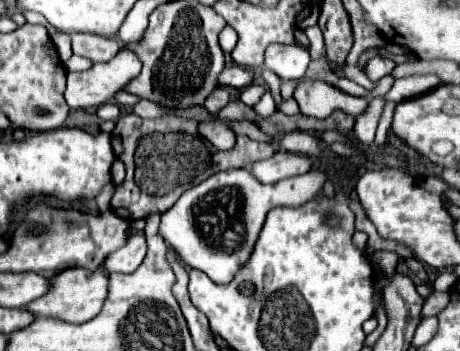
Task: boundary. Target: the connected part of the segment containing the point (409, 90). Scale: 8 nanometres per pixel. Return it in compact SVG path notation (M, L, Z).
M407 76L407 78L399 78L395 80L393 88L383 96L385 100L393 100L393 102L401 102L401 100L409 100L415 96L421 96L433 88L437 88L441 84L441 80L437 76Z

